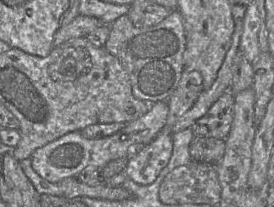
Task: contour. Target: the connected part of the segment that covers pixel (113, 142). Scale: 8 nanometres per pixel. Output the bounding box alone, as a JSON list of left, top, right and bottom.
[30,101,169,184]

